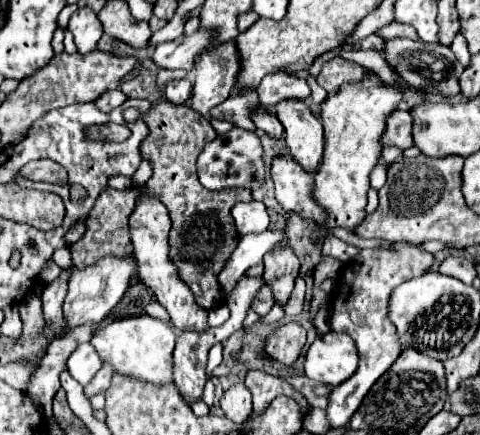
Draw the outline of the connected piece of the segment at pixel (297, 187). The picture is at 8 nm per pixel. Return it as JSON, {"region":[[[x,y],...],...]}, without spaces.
{"region":[[[290,155],[274,159],[272,181],[276,185],[276,199],[282,205],[282,209],[296,211],[310,221],[324,219],[324,211],[318,205],[314,205],[310,197],[310,189],[314,185],[312,173],[302,171],[302,167],[296,165]]]}

